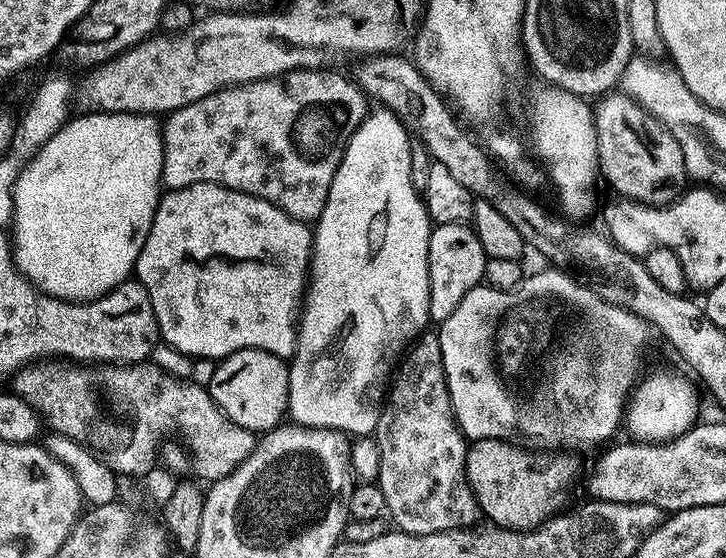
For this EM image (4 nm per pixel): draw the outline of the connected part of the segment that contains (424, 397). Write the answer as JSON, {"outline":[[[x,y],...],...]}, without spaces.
{"outline":[[[435,331],[421,332],[404,353],[380,410],[374,439],[382,454],[378,483],[386,498],[386,511],[392,516],[392,523],[399,531],[434,534],[443,528],[466,528],[477,523],[476,499],[465,472],[469,441],[461,435],[451,412],[448,384],[444,381],[442,346]]]}

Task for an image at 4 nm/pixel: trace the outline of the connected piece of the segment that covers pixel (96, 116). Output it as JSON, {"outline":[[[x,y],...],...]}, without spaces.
{"outline":[[[92,110],[89,113],[89,116],[73,115],[68,123],[60,127],[58,134],[54,134],[54,138],[50,138],[50,142],[38,152],[35,159],[23,170],[15,190],[14,229],[16,228],[16,236],[14,232],[14,255],[16,267],[40,291],[59,300],[77,302],[96,300],[100,296],[105,296],[111,288],[117,288],[119,284],[123,284],[133,275],[136,259],[150,234],[150,226],[154,222],[154,214],[156,213],[156,204],[160,201],[162,195],[160,175],[164,165],[164,133],[161,121],[155,115],[142,112]]]}

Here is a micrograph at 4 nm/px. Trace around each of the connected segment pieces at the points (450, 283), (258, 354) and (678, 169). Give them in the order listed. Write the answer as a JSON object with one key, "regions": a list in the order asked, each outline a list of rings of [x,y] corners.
{"regions":[[[[437,224],[433,227],[428,243],[428,278],[430,284],[430,310],[428,319],[432,322],[443,322],[458,310],[458,302],[470,294],[470,290],[481,287],[486,270],[488,255],[482,250],[482,242],[478,242],[476,229],[466,224]]],[[[238,350],[217,363],[214,378],[210,378],[207,390],[226,418],[246,430],[263,434],[285,419],[288,409],[288,370],[289,365],[281,357],[266,350]]],[[[613,90],[595,101],[594,119],[600,155],[598,172],[608,179],[616,194],[653,206],[668,204],[680,195],[686,181],[682,146],[654,114],[623,91]]]]}

